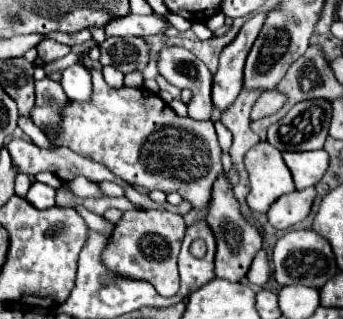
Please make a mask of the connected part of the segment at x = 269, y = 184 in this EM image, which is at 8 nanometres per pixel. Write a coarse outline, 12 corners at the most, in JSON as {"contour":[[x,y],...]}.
{"contour":[[259,142],[243,158],[247,206],[267,212],[295,190],[281,152]]}

